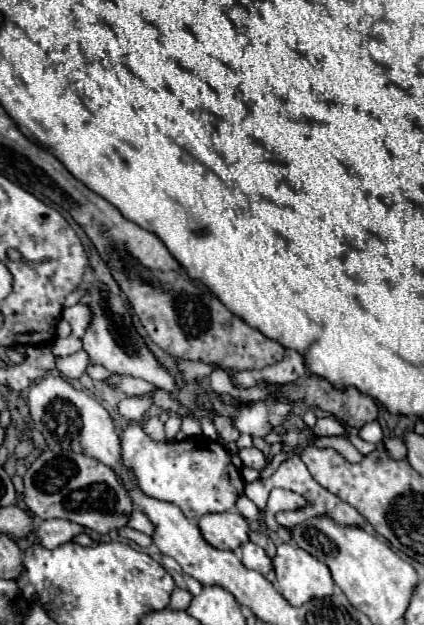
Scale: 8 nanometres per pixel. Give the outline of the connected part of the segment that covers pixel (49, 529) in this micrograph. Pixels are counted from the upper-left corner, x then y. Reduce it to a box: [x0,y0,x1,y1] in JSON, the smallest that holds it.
[37,520,85,548]

